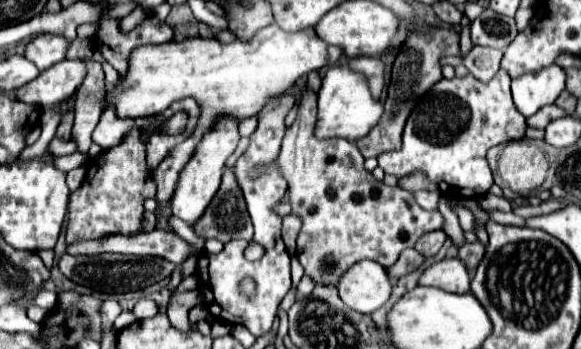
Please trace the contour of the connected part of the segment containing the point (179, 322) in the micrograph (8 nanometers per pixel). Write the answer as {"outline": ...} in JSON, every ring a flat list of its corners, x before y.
{"outline":[[193,290,180,293,171,298,167,307,170,323,178,330,186,333,191,329,188,313,195,305,203,300,199,291]]}

